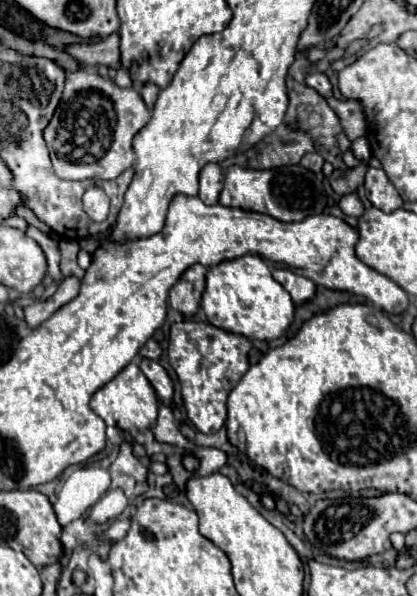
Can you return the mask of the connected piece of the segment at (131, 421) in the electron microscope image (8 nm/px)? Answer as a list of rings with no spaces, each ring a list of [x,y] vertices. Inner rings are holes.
[[[131,362],[111,382],[107,382],[103,388],[99,388],[93,394],[89,406],[109,426],[119,426],[121,430],[133,430],[133,428],[145,430],[145,428],[155,428],[159,400],[157,400],[153,386],[147,380],[147,376],[139,370],[139,366],[135,362]]]

